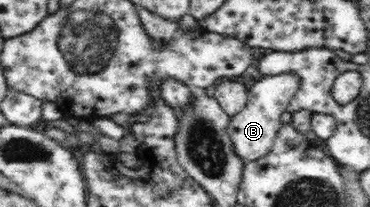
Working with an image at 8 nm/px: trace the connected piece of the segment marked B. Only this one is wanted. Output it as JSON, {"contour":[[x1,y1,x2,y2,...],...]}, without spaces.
{"contour":[[276,74,263,77,248,89,246,107,229,120,228,134,233,142,233,149,240,160,262,160,270,152,274,139,282,126,282,114,294,100,299,89,300,79,295,74]]}

